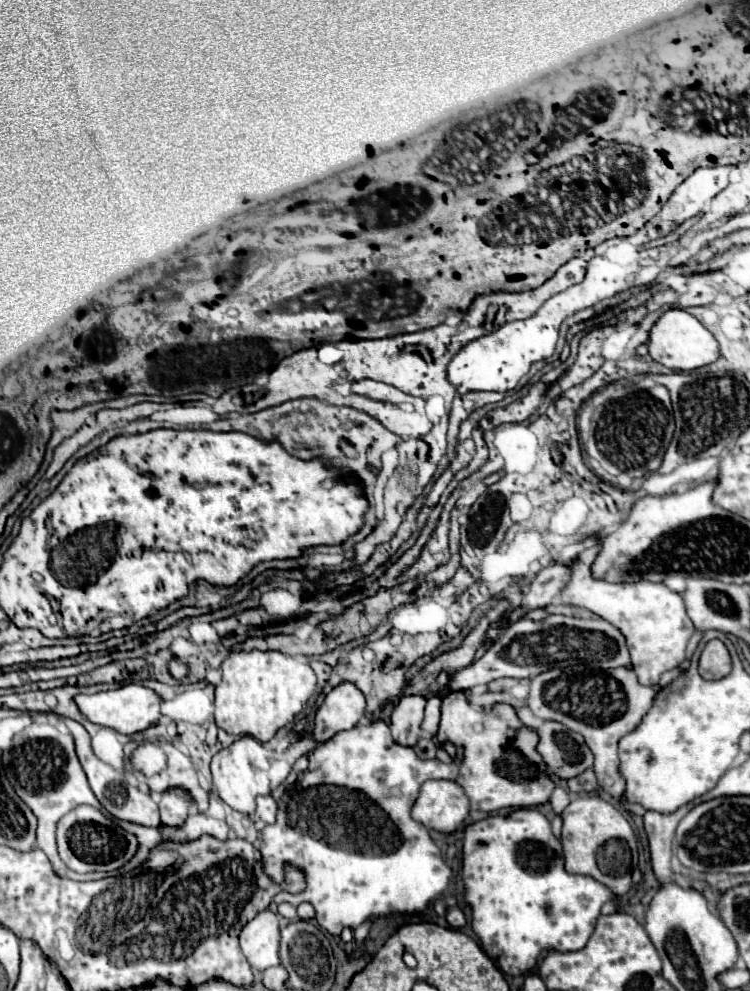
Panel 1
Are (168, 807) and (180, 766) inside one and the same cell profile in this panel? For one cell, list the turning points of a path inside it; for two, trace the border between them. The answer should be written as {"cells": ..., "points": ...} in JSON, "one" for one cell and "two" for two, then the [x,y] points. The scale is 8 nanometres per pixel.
{"cells":"two","points":[[158,796],[169,788],[183,787],[193,795],[198,810]]}

